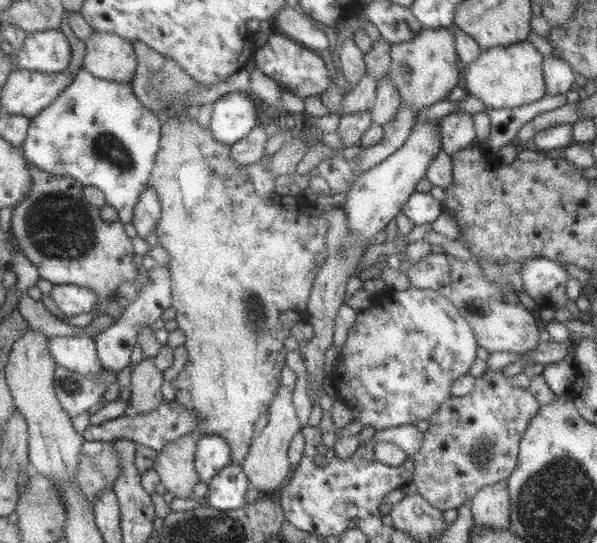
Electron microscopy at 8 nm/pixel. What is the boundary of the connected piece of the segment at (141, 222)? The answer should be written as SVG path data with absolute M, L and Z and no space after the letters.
M148 185L139 198L138 205L134 209L133 225L136 227L136 235L145 239L149 233L153 233L160 223L162 207L159 196Z

